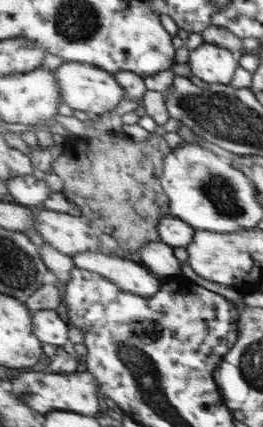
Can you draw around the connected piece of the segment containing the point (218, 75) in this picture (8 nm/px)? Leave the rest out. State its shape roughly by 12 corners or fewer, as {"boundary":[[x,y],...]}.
{"boundary":[[203,42],[189,52],[192,75],[229,85],[238,54]]}

